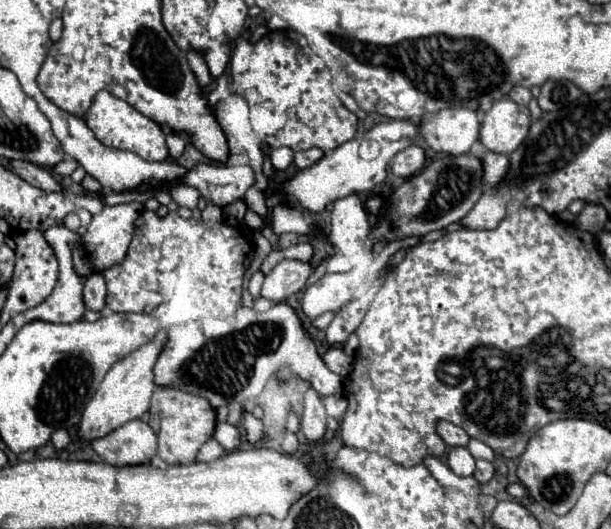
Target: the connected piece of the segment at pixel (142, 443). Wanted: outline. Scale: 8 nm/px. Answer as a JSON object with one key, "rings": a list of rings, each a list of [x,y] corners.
{"rings":[[[135,419],[91,441],[91,447],[105,463],[125,467],[125,463],[149,463],[157,453],[157,437],[147,423]]]}

